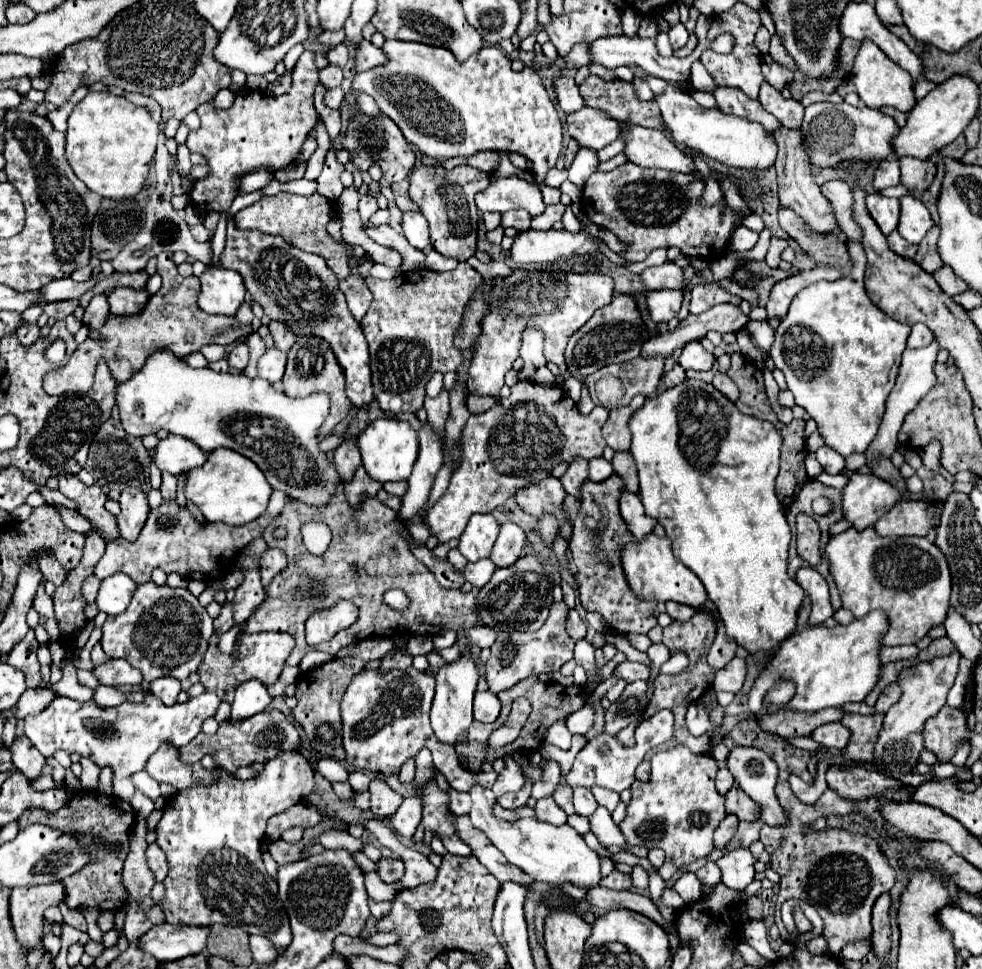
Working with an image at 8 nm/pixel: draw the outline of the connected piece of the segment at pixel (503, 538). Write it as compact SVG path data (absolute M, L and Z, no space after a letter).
M501 524L501 532L499 538L493 546L491 552L491 562L499 568L499 566L511 566L515 564L515 560L521 556L521 550L525 546L525 532L517 526L517 524Z

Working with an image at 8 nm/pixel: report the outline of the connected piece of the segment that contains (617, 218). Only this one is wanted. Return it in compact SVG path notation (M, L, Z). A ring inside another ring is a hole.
M625 162L611 172L595 172L583 188L583 208L587 218L611 230L619 242L627 244L619 256L627 262L641 262L657 248L679 248L685 256L711 260L721 256L727 246L729 232L737 218L731 218L727 204L713 208L699 208L697 198L703 194L705 184L697 176L645 170L637 164Z

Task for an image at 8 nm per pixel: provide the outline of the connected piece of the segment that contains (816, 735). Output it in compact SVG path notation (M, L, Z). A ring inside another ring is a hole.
M839 722L823 724L823 726L815 728L815 732L811 734L811 738L815 742L819 742L819 744L823 744L827 748L839 748L839 750L847 744L849 736L851 736L851 732L845 726L841 726Z

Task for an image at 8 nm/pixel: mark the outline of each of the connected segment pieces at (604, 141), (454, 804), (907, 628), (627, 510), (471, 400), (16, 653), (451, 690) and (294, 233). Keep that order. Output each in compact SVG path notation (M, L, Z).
M585 106L579 112L567 116L567 128L569 136L575 138L579 146L601 150L619 136L621 122L607 116L605 112L599 112L597 108Z
M449 788L447 796L449 796L451 812L455 812L457 816L469 814L469 810L471 810L471 796L469 796L469 792L455 792L453 788Z
M849 528L829 540L825 546L825 558L829 560L829 572L837 584L843 608L851 610L855 618L863 618L871 610L883 610L887 614L889 628L881 638L881 646L915 644L929 632L931 626L945 620L951 594L951 574L943 552L927 538L879 538L873 528Z
M623 492L619 498L619 510L621 510L621 516L633 536L643 536L643 534L651 532L653 526L657 524L653 518L647 518L637 494Z
M469 396L467 398L467 410L471 414L483 414L489 408L493 408L497 404L497 398L479 398L479 396Z
M29 630L29 634L9 652L7 664L19 668L25 674L29 688L35 688L41 684L39 662L37 662L37 640L35 640L33 630Z
M463 654L463 658L447 664L445 668L441 668L437 672L437 676L435 676L437 688L435 688L435 698L433 698L433 706L431 706L431 728L439 742L449 742L455 746L457 742L463 742L467 738L467 730L473 722L471 702L473 702L477 678L479 678L479 670L477 670L473 658L469 658L467 654Z
M279 192L277 196L267 196L235 214L235 224L237 228L253 228L259 232L267 234L279 234L283 236L289 244L319 254L327 260L327 266L333 268L333 272L343 280L349 272L349 258L347 258L347 248L343 242L337 242L329 232L327 224L335 218L335 202L327 200L321 194L311 194L311 196L299 196L299 194L289 194L289 192Z

